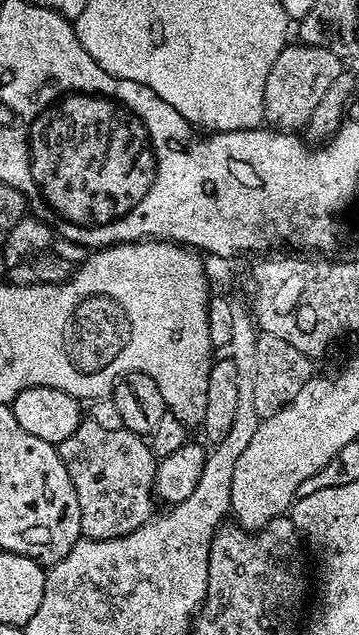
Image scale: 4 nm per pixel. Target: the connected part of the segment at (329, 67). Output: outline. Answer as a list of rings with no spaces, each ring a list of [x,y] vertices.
[[[285,45],[282,53],[278,53],[274,65],[270,65],[264,90],[264,123],[269,128],[289,133],[307,124],[308,118],[314,113],[314,105],[322,101],[326,89],[330,89],[330,85],[334,85],[336,78],[342,74],[340,59],[335,55],[335,50],[307,45],[292,46]]]

